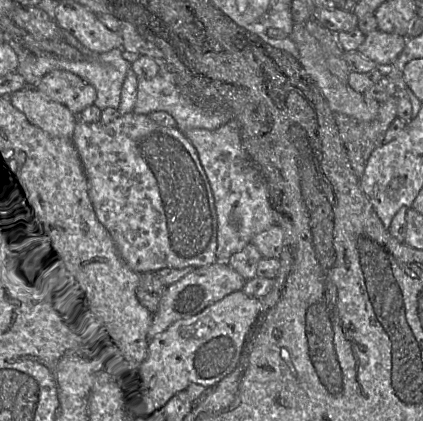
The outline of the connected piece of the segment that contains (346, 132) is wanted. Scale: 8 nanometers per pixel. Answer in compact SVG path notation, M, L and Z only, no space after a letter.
M399 96L380 103L376 118L370 122L335 113L340 137L355 175L360 179L371 153L384 144L385 134L397 117Z

